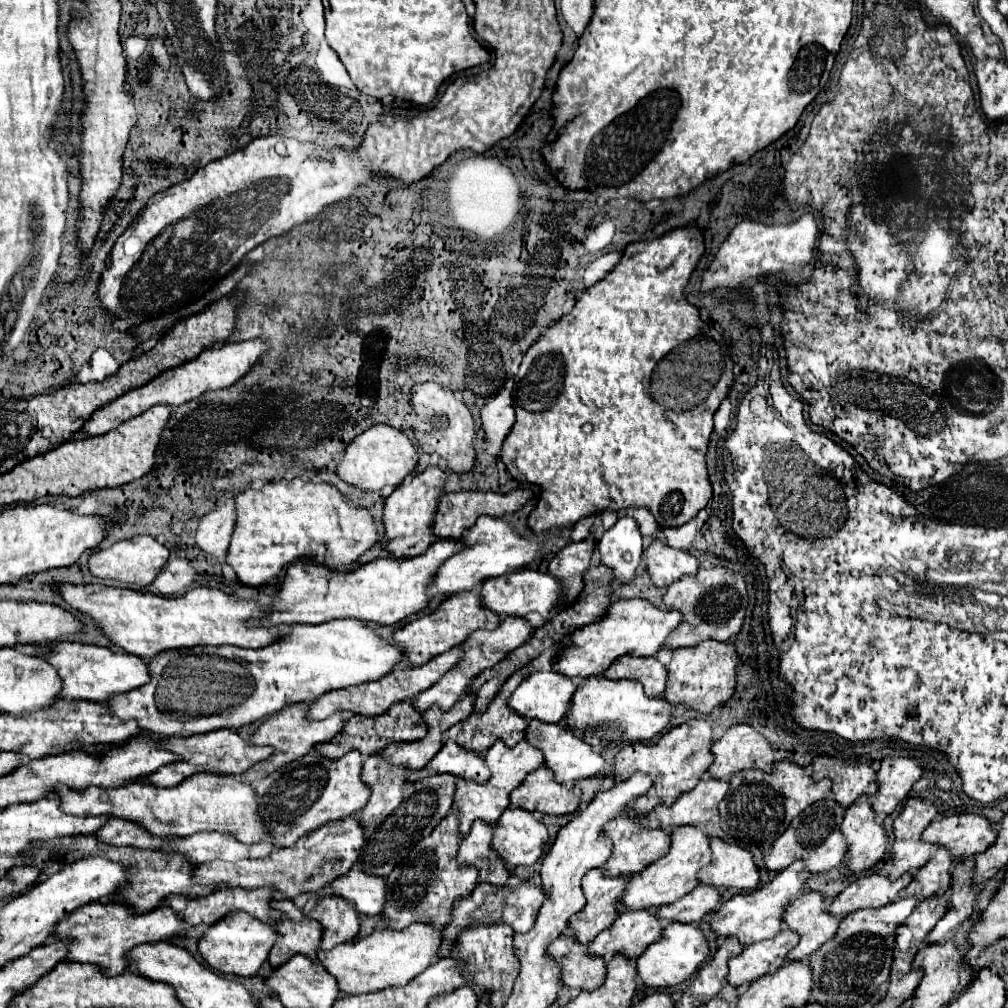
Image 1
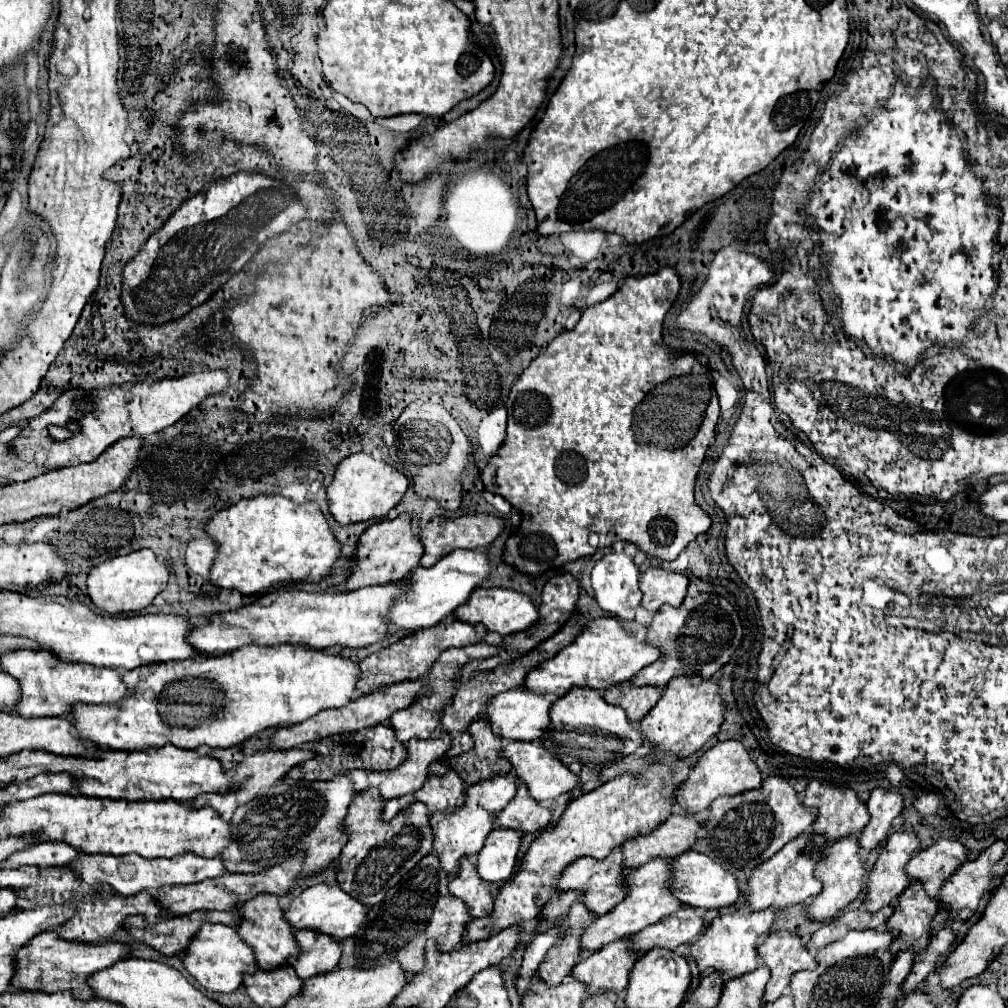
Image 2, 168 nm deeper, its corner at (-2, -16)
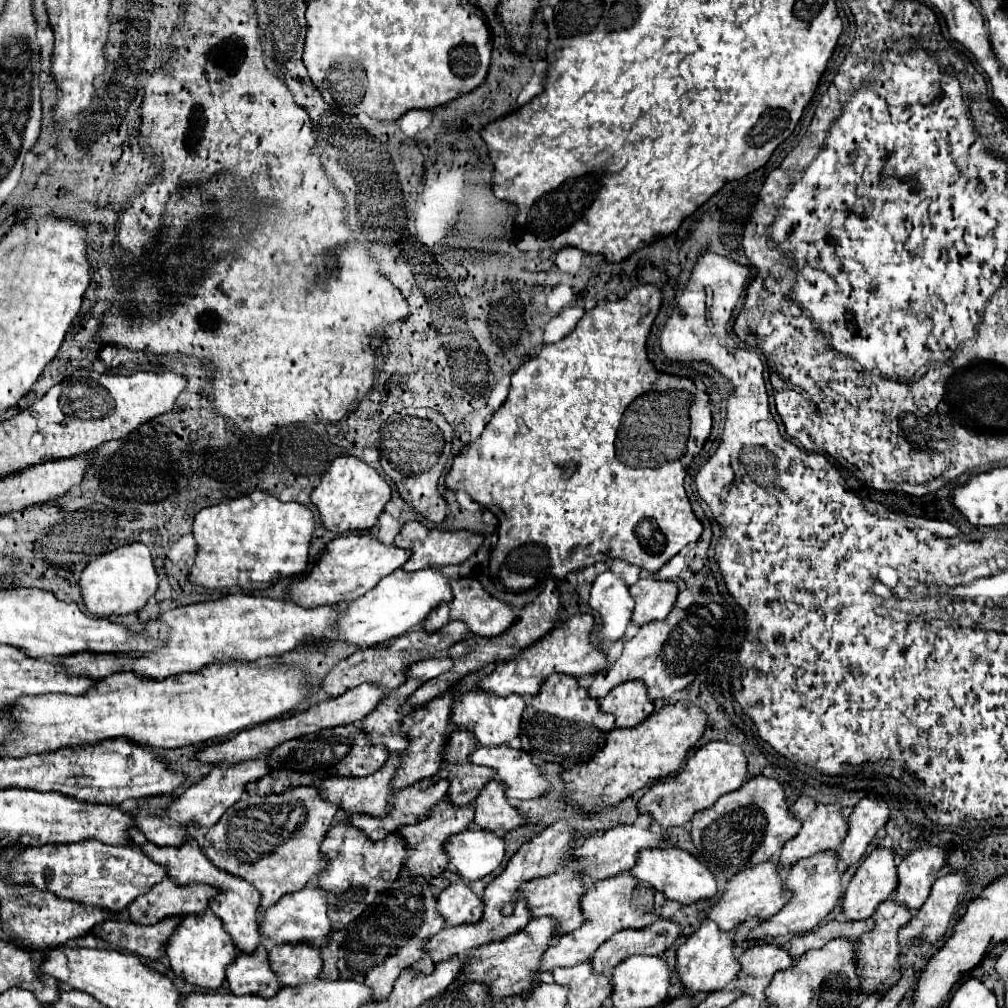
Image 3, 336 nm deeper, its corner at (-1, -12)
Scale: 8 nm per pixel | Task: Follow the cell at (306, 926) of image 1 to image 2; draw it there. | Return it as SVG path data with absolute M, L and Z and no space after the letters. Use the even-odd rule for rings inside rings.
M272 894L254 896L246 904L238 906L238 914L240 914L238 936L254 950L258 968L274 970L274 968L286 964L286 960L290 956L296 956L298 946L294 940L294 932L292 932L292 928L288 928L288 924L282 918L282 910L278 906L278 896L272 896Z

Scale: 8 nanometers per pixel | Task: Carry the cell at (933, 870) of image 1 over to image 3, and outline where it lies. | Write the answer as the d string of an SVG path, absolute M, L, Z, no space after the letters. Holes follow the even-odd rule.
M885 900L875 910L875 914L873 914L875 928L871 932L863 934L859 944L857 944L857 962L861 966L863 992L889 990L899 980L899 976L901 976L901 966L899 966L901 946L899 946L899 940L897 940L897 932L903 924L907 924L911 920L911 916L913 916L913 912L907 906L903 906L895 900Z

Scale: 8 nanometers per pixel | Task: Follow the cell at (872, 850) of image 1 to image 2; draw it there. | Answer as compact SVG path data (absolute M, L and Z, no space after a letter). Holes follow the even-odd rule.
M846 838L840 842L826 844L822 850L822 858L814 868L816 880L822 882L822 892L808 904L806 916L812 922L826 922L838 916L840 910L844 910L862 890L862 884L868 876L868 870L864 868L864 862L858 858L858 840L856 838Z

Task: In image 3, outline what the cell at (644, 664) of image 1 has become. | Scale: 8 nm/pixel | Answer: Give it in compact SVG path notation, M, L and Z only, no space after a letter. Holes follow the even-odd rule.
M629 680L625 684L615 686L603 700L601 710L609 712L617 718L617 728L631 728L637 726L643 718L653 712L653 702L649 700L647 688L643 682Z

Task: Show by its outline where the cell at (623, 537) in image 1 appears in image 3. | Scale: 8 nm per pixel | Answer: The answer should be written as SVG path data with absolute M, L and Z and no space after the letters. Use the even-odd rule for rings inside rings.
M611 570L601 572L593 582L589 604L601 614L601 638L619 640L625 634L627 624L631 622L635 606L635 600L629 594L629 586L625 584L625 580Z

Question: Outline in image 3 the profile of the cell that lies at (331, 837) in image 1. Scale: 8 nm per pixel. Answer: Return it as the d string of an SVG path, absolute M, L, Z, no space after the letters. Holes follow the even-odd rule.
M165 878L147 894L133 900L127 910L135 924L157 924L169 916L203 914L217 894L219 890L209 884L179 886L171 878Z

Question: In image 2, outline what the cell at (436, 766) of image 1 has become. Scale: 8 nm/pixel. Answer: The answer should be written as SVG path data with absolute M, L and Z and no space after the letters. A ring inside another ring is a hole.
M448 772L446 776L432 776L424 782L420 792L414 794L414 802L422 802L428 808L428 814L436 812L454 812L464 804L464 782L456 772Z

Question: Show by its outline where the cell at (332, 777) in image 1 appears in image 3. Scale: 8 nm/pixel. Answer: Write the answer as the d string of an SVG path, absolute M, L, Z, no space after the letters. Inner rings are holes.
M315 786L291 788L283 794L245 794L239 804L231 806L219 820L207 830L205 854L221 870L251 882L261 892L261 912L275 904L281 896L305 888L313 878L317 878L327 868L327 856L321 852L321 842L333 822L339 808L323 800L323 790Z

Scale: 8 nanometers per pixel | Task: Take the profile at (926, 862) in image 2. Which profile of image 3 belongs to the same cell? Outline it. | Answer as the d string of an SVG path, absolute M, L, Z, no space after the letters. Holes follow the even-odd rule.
M937 844L907 854L897 866L899 886L895 900L907 904L911 910L921 908L931 892L937 872L945 866L945 852L947 848Z

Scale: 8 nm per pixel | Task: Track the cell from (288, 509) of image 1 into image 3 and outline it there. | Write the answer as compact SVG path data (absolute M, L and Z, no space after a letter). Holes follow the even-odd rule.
M261 490L203 508L193 526L199 552L189 580L213 590L239 586L243 592L255 592L277 580L303 574L309 564L313 530L313 512L305 504L285 504Z

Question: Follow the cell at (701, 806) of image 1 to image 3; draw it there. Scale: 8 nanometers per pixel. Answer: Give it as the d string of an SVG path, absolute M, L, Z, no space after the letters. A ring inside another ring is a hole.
M615 826L609 828L603 836L591 836L587 838L579 848L575 848L577 856L577 868L587 872L587 876L595 880L603 880L609 876L615 876L619 872L631 870L637 862L639 850L643 848L659 848L667 840L665 834L655 834L651 828L637 828L637 826Z

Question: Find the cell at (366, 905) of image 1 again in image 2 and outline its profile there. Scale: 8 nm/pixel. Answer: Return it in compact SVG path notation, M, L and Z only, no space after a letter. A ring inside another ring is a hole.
M312 884L306 886L302 892L298 892L290 906L284 910L284 920L294 928L294 930L316 930L320 934L328 934L334 940L344 940L348 936L352 936L356 930L360 930L360 926L364 924L364 916L366 916L368 908L364 904L360 904L358 900L350 898L346 892L342 892L336 884Z

